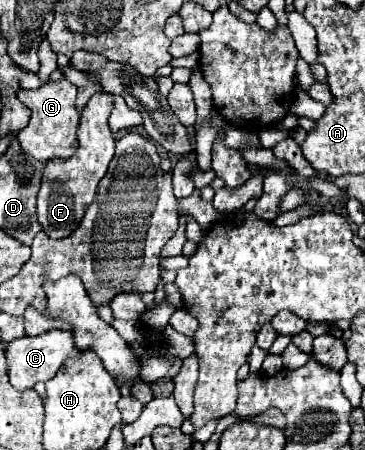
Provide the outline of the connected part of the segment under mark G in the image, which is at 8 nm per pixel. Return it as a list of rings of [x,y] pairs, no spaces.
[[[67,80],[47,82],[37,90],[19,90],[19,100],[31,110],[29,124],[17,132],[21,150],[39,162],[51,158],[69,158],[77,150],[77,130],[79,130],[79,112],[75,108],[77,86]]]

